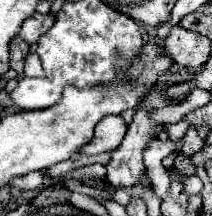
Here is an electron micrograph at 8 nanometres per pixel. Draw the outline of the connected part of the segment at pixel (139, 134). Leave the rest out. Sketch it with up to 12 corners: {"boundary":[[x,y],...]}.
{"boundary":[[139,108],[107,162],[115,188],[145,182],[143,150],[157,126]]}

